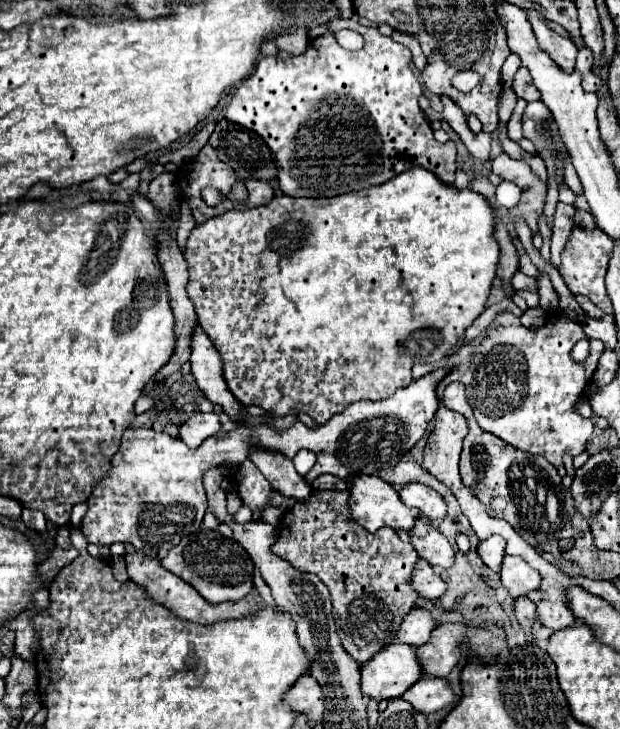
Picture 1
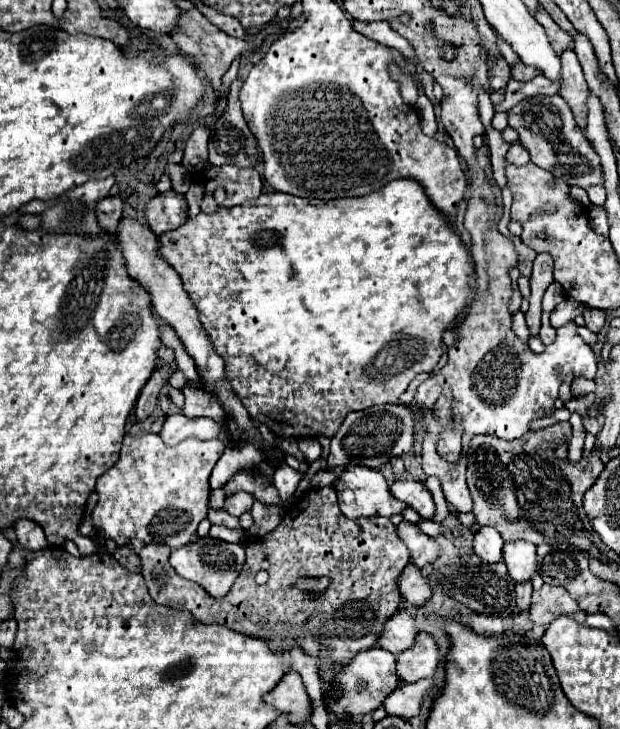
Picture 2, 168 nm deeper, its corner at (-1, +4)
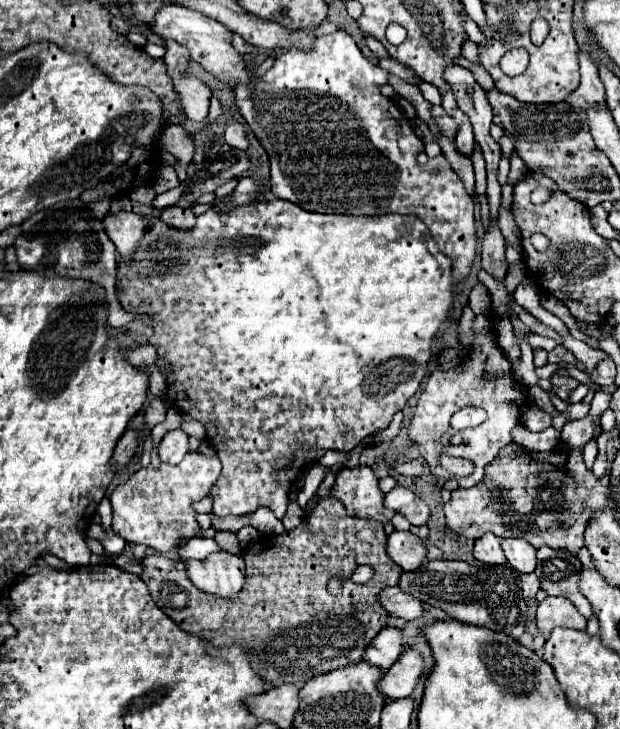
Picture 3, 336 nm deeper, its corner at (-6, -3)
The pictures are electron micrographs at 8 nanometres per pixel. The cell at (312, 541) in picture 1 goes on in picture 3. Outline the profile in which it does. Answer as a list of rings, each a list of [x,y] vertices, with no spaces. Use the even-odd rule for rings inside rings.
[[[324,497],[316,503],[314,511],[308,513],[296,529],[284,531],[280,535],[260,537],[254,545],[246,547],[242,557],[246,561],[246,583],[238,595],[232,599],[220,599],[214,595],[206,595],[204,591],[196,589],[190,579],[186,577],[184,561],[168,559],[164,555],[150,555],[142,559],[144,573],[142,581],[148,585],[152,599],[158,607],[176,623],[180,629],[188,633],[196,633],[216,647],[240,643],[252,661],[252,669],[258,671],[266,681],[272,685],[282,683],[296,683],[302,685],[304,681],[320,675],[330,673],[338,667],[348,667],[350,663],[358,663],[372,643],[372,639],[388,625],[388,611],[382,607],[378,593],[384,587],[396,585],[398,577],[402,575],[400,565],[392,561],[386,553],[386,533],[384,525],[378,521],[350,517],[336,497]],[[358,565],[370,565],[376,575],[368,583],[352,583],[350,575]],[[332,575],[344,579],[344,587],[340,595],[332,595],[326,591],[326,583]]]

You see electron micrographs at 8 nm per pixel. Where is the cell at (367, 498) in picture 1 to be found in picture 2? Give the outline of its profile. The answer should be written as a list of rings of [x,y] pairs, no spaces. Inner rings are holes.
[[[347,466],[343,470],[343,474],[333,482],[333,488],[339,496],[339,508],[347,518],[369,518],[369,516],[393,516],[393,514],[401,514],[407,506],[403,502],[399,502],[397,498],[393,498],[389,494],[389,486],[385,476],[379,470],[373,468],[365,468],[365,466]]]

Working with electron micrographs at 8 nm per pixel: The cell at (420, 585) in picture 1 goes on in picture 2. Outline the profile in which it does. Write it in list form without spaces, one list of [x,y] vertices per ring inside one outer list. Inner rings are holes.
[[[413,564],[405,566],[397,586],[399,586],[401,598],[411,606],[423,606],[431,598],[431,588],[427,584],[427,578]]]

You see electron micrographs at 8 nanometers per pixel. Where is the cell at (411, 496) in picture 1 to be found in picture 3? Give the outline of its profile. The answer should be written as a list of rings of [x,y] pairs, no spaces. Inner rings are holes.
[[[398,485],[390,493],[386,493],[384,505],[402,513],[412,525],[426,525],[430,519],[430,509],[428,505],[410,489]]]

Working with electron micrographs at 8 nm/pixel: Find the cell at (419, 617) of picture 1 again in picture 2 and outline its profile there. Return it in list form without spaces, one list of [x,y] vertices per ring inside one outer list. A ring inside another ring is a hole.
[[[397,612],[389,622],[385,622],[385,630],[381,632],[381,638],[377,640],[377,646],[383,650],[389,650],[391,654],[399,654],[413,646],[417,636],[417,624],[415,618],[409,612]]]

